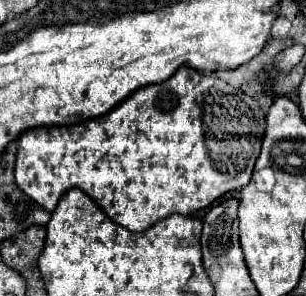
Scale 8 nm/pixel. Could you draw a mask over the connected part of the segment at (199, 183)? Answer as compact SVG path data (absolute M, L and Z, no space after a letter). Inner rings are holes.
M182 67L168 81L134 91L102 117L74 127L34 127L24 131L18 139L16 183L48 211L54 211L58 199L68 189L78 187L92 197L114 223L138 233L172 213L192 215L224 193L244 187L260 155L266 127L262 123L266 123L266 115L256 99L214 75ZM230 127L236 127L236 131L230 133Z

